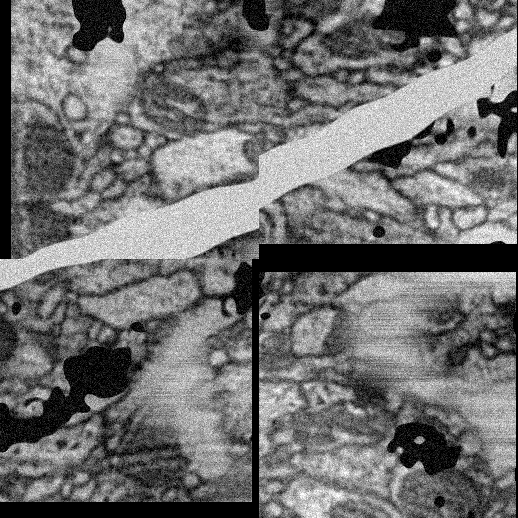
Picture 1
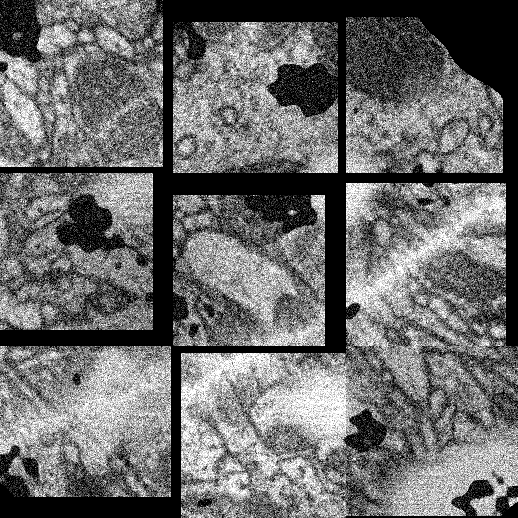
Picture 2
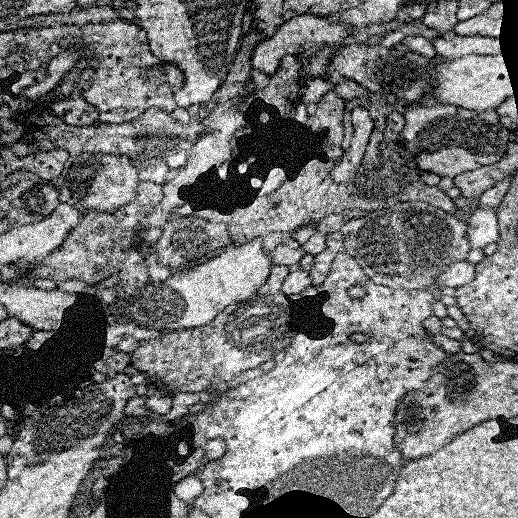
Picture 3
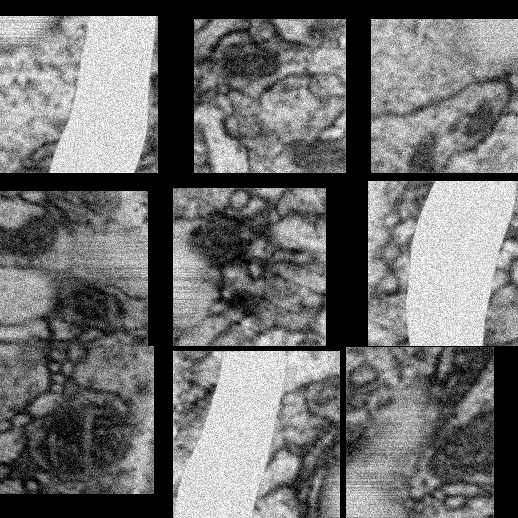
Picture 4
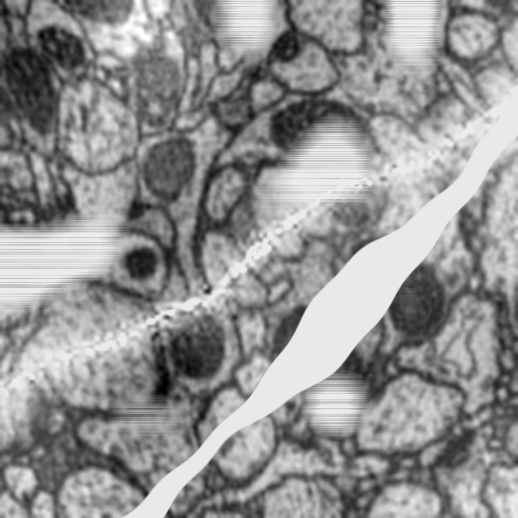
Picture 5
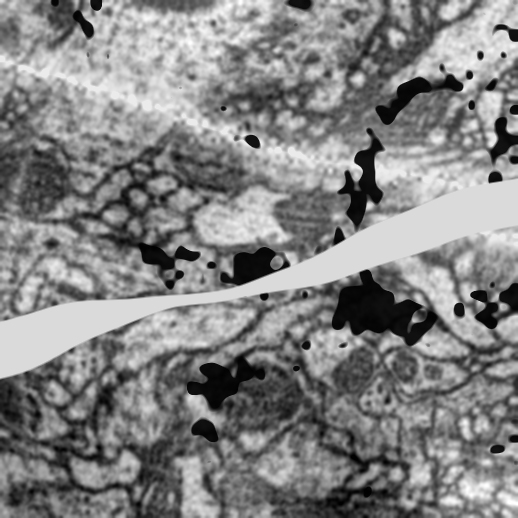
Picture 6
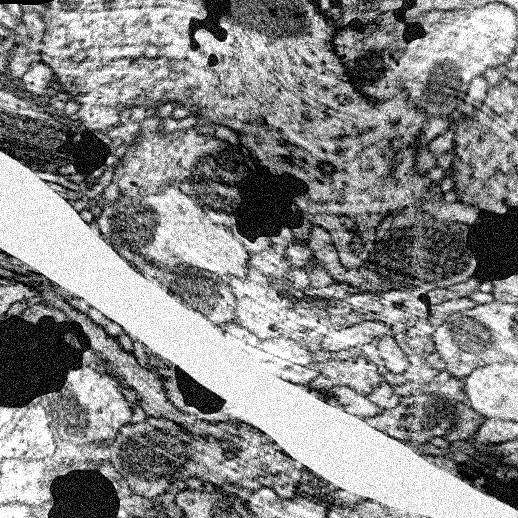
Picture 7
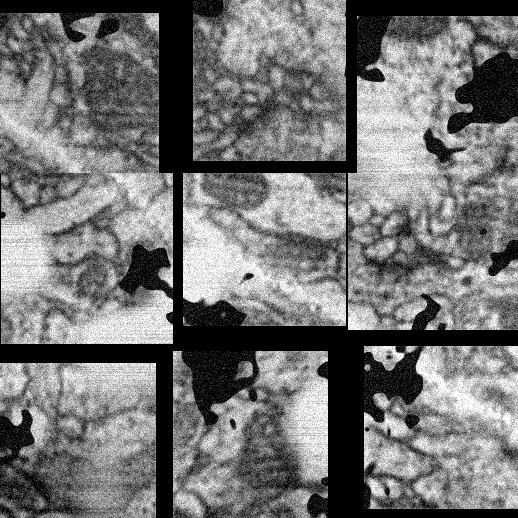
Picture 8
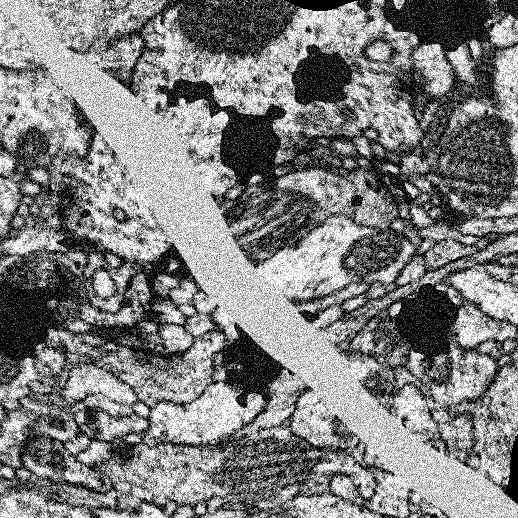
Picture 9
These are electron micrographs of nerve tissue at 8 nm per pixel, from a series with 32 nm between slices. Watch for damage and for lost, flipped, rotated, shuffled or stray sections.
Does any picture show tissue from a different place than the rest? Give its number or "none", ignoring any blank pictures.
5

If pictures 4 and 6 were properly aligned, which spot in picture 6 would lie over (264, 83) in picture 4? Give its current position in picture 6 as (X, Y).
(270, 430)

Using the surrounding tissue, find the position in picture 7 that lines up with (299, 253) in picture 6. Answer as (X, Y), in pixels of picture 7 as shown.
(146, 270)

